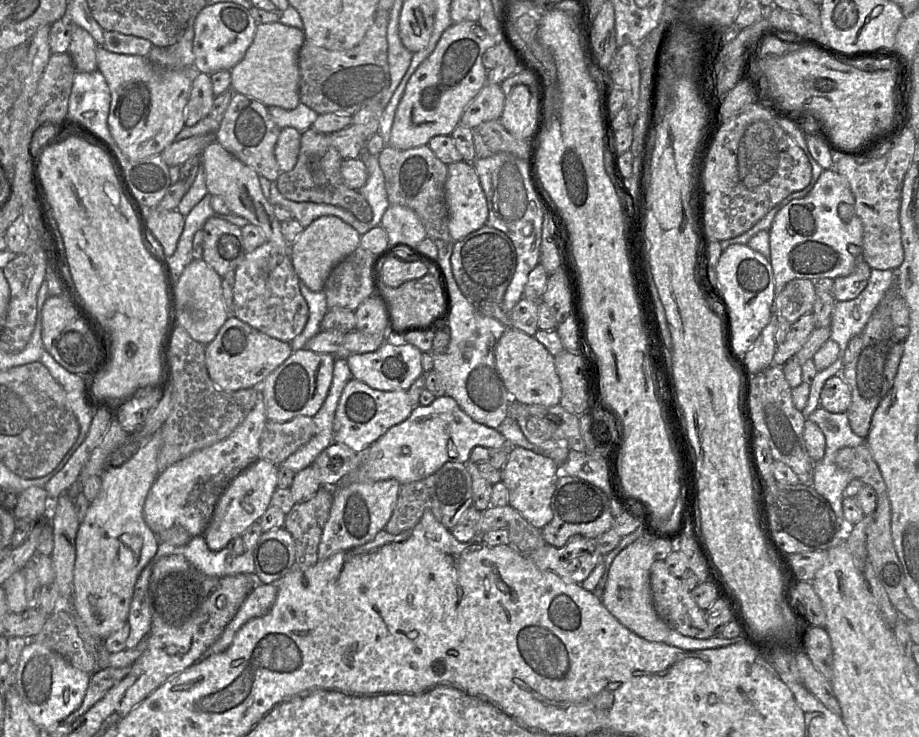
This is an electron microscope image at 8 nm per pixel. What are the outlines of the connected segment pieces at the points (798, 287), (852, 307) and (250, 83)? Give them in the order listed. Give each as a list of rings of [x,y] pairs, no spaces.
[[[795,278],[789,281],[775,297],[775,310],[790,324],[802,315],[812,312],[815,301],[815,284],[810,279]]]
[[[871,269],[868,284],[858,297],[836,301],[831,317],[830,339],[838,344],[840,358],[843,358],[849,340],[862,333],[876,307],[894,285],[894,270]]]
[[[278,22],[257,24],[253,42],[243,59],[231,70],[231,88],[266,107],[293,110],[300,103],[299,51],[306,41],[304,30]]]

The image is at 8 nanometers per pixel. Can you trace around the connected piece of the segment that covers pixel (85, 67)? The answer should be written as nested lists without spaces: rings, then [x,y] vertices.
[[[70,23],[71,42],[68,53],[76,72],[94,72],[98,69],[96,61],[97,43],[83,28]]]

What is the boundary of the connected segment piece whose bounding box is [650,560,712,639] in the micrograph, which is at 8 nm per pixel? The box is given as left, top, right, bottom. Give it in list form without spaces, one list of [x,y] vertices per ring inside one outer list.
[[[655,560],[653,562],[650,568],[650,586],[654,609],[671,630],[696,639],[712,637],[712,632],[705,618],[705,610],[696,604],[690,591],[685,588],[680,578],[673,576],[669,572],[664,560]]]

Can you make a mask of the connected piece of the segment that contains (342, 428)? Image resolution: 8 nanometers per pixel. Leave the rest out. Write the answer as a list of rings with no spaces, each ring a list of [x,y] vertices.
[[[351,378],[344,387],[336,408],[333,422],[333,442],[343,443],[355,451],[367,449],[392,426],[405,421],[414,407],[405,390],[381,391]]]

